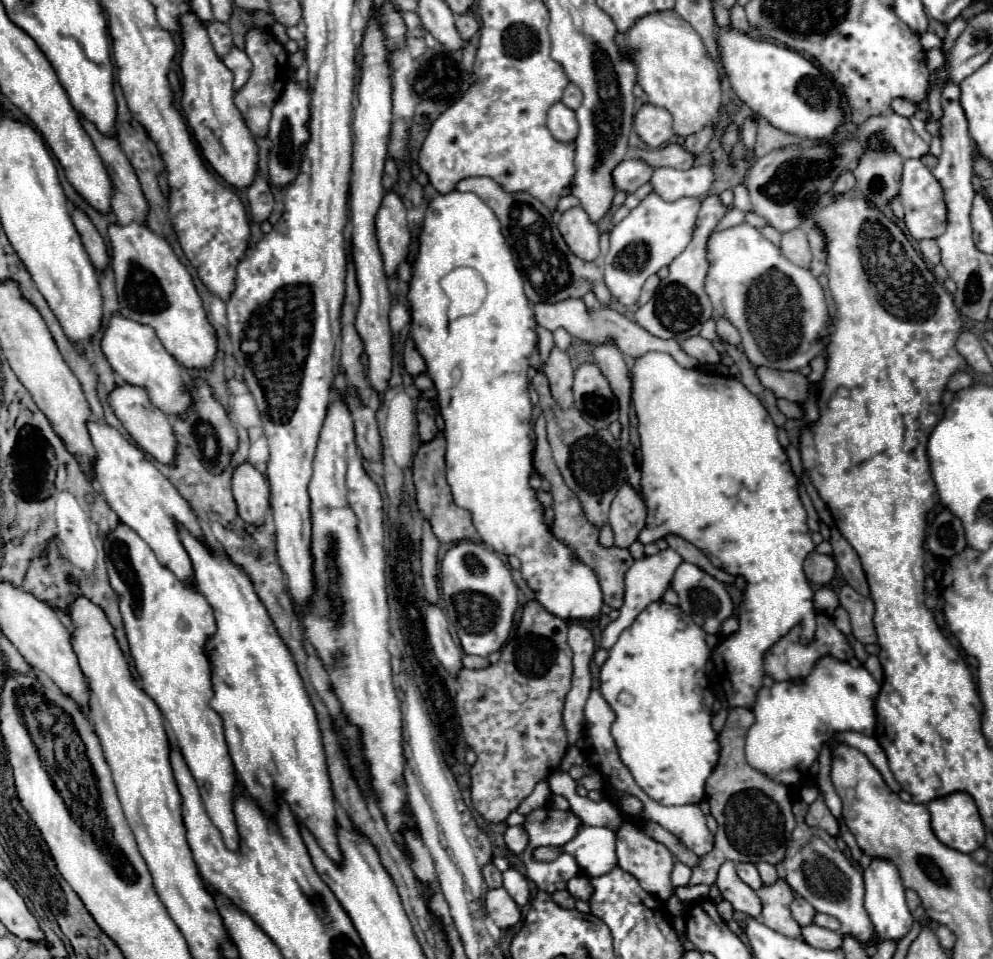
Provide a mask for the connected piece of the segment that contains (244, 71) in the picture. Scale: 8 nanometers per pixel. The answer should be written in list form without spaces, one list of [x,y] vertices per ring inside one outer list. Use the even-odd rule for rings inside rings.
[[[230,48],[230,52],[226,56],[222,56],[222,62],[232,70],[234,74],[234,88],[238,90],[240,86],[244,86],[244,82],[248,80],[250,76],[250,70],[252,70],[252,62],[250,58],[246,56],[244,50],[240,48]]]

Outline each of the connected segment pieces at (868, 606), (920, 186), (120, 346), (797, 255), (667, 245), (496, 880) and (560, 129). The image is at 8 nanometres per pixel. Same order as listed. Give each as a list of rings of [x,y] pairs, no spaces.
[[[842,586],[838,598],[840,598],[840,606],[850,614],[854,636],[862,644],[876,644],[876,632],[874,632],[874,624],[872,624],[872,616],[874,616],[872,598],[858,594],[850,586]]]
[[[912,158],[904,162],[900,198],[906,212],[904,222],[912,238],[938,238],[938,234],[942,234],[942,230],[946,228],[946,204],[942,202],[942,188],[938,186],[938,180],[932,176],[932,172],[922,164],[922,160]]]
[[[112,314],[106,324],[106,330],[100,340],[100,348],[110,362],[112,370],[130,384],[136,384],[146,390],[150,402],[158,406],[166,414],[186,414],[186,406],[190,406],[190,398],[186,398],[186,386],[182,380],[182,368],[170,356],[164,346],[158,342],[154,330],[146,324],[124,318],[122,314]]]
[[[794,228],[790,232],[784,232],[782,242],[780,242],[780,250],[782,250],[782,256],[788,258],[792,264],[808,268],[810,248],[808,248],[808,240],[806,240],[806,232],[802,228]]]
[[[652,192],[620,224],[612,228],[604,280],[608,290],[620,304],[636,304],[644,280],[656,274],[662,266],[668,266],[688,246],[690,230],[694,228],[700,204],[700,198],[680,198],[676,202],[664,202]]]
[[[486,864],[484,866],[484,880],[486,880],[488,888],[498,888],[498,886],[502,886],[502,872],[494,864]]]
[[[556,102],[548,110],[548,120],[546,120],[548,130],[554,134],[554,138],[568,142],[574,140],[578,134],[578,122],[574,116],[574,110],[564,106],[562,102]]]

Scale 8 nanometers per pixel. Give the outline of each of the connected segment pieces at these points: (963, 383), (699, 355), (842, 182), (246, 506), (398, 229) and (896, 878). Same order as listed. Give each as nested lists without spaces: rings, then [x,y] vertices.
[[[965,371],[956,372],[950,379],[947,384],[947,390],[952,392],[957,392],[958,390],[962,390],[966,388],[966,386],[970,386],[974,380],[970,378],[970,375]]]
[[[694,336],[694,338],[686,338],[686,342],[680,344],[682,350],[696,358],[700,364],[716,364],[720,360],[720,354],[716,352],[716,348],[712,346],[712,342],[700,338],[700,336]]]
[[[852,170],[842,172],[836,182],[832,184],[832,192],[846,192],[846,190],[854,190],[856,188],[856,178],[852,174]]]
[[[242,462],[234,468],[232,490],[238,504],[238,514],[246,518],[246,522],[262,524],[270,498],[266,478],[250,462]]]
[[[394,190],[386,192],[382,198],[380,210],[376,214],[376,232],[386,274],[392,276],[398,270],[398,264],[408,256],[410,248],[406,208]]]
[[[872,858],[870,866],[864,870],[864,884],[866,884],[866,912],[874,924],[874,930],[878,932],[880,940],[904,938],[908,934],[914,918],[912,918],[906,898],[904,898],[904,886],[902,886],[898,868],[886,858]]]

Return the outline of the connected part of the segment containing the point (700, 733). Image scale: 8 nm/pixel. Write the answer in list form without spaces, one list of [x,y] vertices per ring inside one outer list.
[[[658,600],[640,612],[634,624],[620,634],[618,642],[610,648],[608,660],[602,664],[600,690],[620,688],[630,696],[630,702],[616,700],[610,704],[616,712],[612,736],[616,740],[620,760],[632,772],[636,784],[660,804],[698,804],[704,798],[706,778],[718,762],[718,734],[712,728],[714,700],[704,688],[704,666],[716,644],[718,636],[706,634],[700,626],[694,626],[680,608]]]

